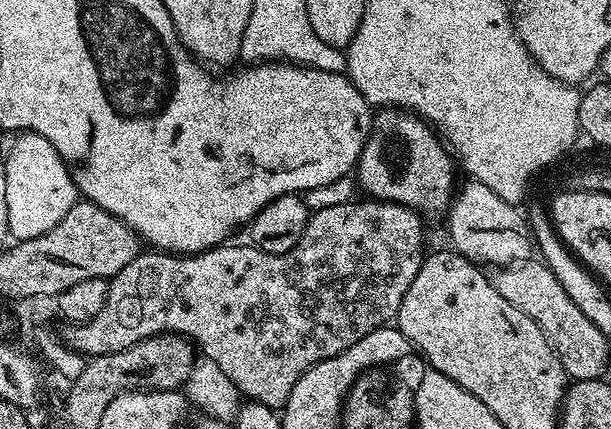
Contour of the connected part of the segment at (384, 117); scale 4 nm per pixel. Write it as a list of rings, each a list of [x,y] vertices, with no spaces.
[[[384,107],[372,118],[371,133],[356,161],[354,177],[360,180],[360,185],[368,192],[365,194],[369,198],[377,201],[393,201],[427,215],[427,213],[443,214],[452,204],[454,186],[457,184],[455,172],[457,173],[457,170],[454,168],[451,152],[428,122],[407,109]]]

